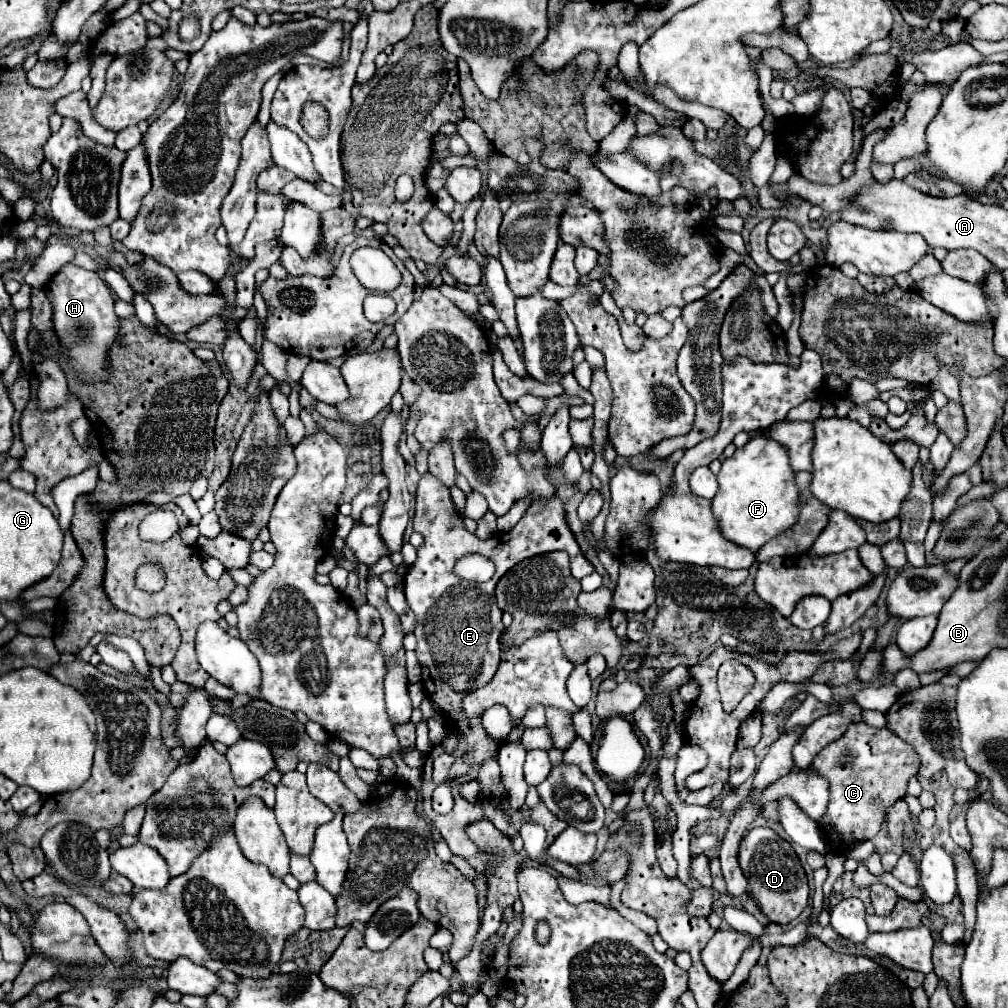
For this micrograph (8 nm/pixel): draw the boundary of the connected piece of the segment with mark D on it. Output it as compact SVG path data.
M756 827L744 837L740 845L740 867L748 879L748 891L758 903L760 911L778 925L788 925L798 919L798 915L808 905L808 881L804 867L794 853L792 845L784 841L778 833L768 827Z

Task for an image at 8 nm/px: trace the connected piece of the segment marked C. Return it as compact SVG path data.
M864 721L854 723L848 731L822 749L810 769L820 773L830 781L830 805L822 821L822 833L828 849L836 853L846 853L856 841L872 839L884 819L886 807L890 803L904 799L906 785L920 769L920 759L916 751L898 739L888 727L872 727Z

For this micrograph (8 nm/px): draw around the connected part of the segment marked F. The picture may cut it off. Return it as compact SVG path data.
M754 437L748 445L736 449L736 453L722 463L718 483L720 489L712 499L712 511L724 537L736 545L758 551L764 543L798 521L800 491L796 487L794 469L790 467L786 447L782 447L776 439Z

